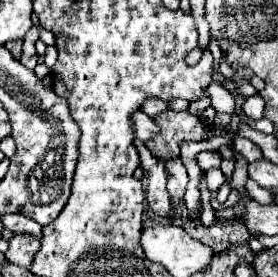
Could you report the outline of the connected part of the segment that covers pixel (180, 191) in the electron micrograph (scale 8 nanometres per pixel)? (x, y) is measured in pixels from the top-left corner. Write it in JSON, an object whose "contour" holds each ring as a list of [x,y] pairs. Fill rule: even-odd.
{"contour":[[[160,158],[162,162],[166,162],[166,172],[168,172],[168,192],[170,196],[180,202],[182,196],[184,196],[184,188],[188,184],[188,174],[186,174],[186,168],[182,164],[180,158]]]}

